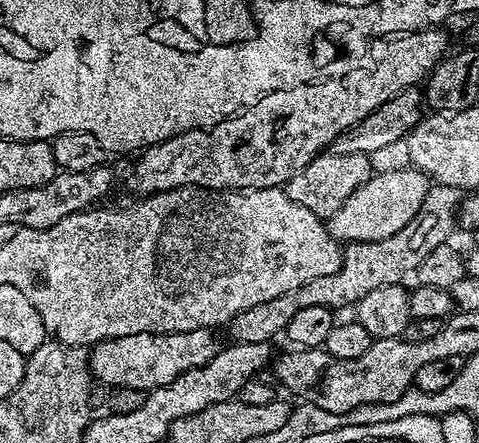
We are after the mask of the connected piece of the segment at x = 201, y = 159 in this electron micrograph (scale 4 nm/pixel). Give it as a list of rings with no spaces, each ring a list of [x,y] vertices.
[[[428,27],[425,31],[411,31],[403,34],[401,37],[395,38],[394,43],[387,51],[382,51],[378,55],[378,64],[375,67],[366,67],[367,65],[359,65],[354,70],[342,75],[338,79],[321,79],[318,83],[305,83],[304,85],[296,85],[295,87],[285,87],[279,91],[268,93],[264,97],[260,97],[260,101],[256,101],[256,105],[247,107],[246,110],[232,115],[228,119],[220,119],[217,123],[213,123],[210,127],[197,127],[191,131],[185,131],[179,135],[173,135],[170,139],[165,139],[163,143],[153,143],[151,147],[145,148],[137,156],[138,160],[134,163],[134,168],[130,171],[130,187],[139,196],[155,195],[157,191],[171,191],[177,187],[207,187],[209,191],[236,191],[239,189],[253,189],[256,187],[282,187],[296,173],[300,173],[300,169],[304,169],[304,165],[308,165],[317,155],[323,154],[329,148],[330,142],[336,137],[340,137],[340,133],[344,133],[352,125],[356,125],[356,121],[364,121],[364,117],[368,117],[368,113],[372,113],[372,109],[380,109],[380,105],[384,105],[384,101],[392,101],[392,97],[396,97],[396,93],[400,93],[409,87],[418,87],[429,76],[434,67],[441,63],[448,54],[446,48],[446,35],[442,29],[438,27]]]

